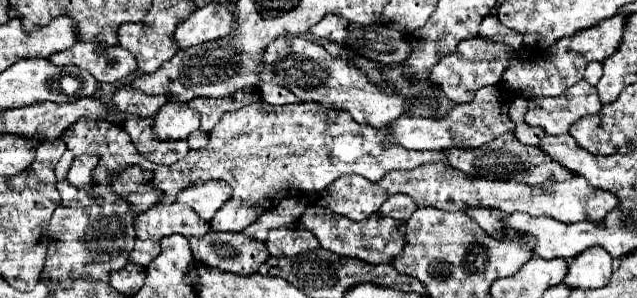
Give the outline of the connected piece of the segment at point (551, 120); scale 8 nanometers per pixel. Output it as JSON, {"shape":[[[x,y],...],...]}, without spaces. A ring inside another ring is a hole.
{"shape":[[[581,79],[569,89],[569,95],[563,93],[559,97],[531,97],[525,121],[529,125],[541,127],[547,135],[559,135],[567,133],[575,119],[599,113],[599,109],[601,101],[597,89]]]}

